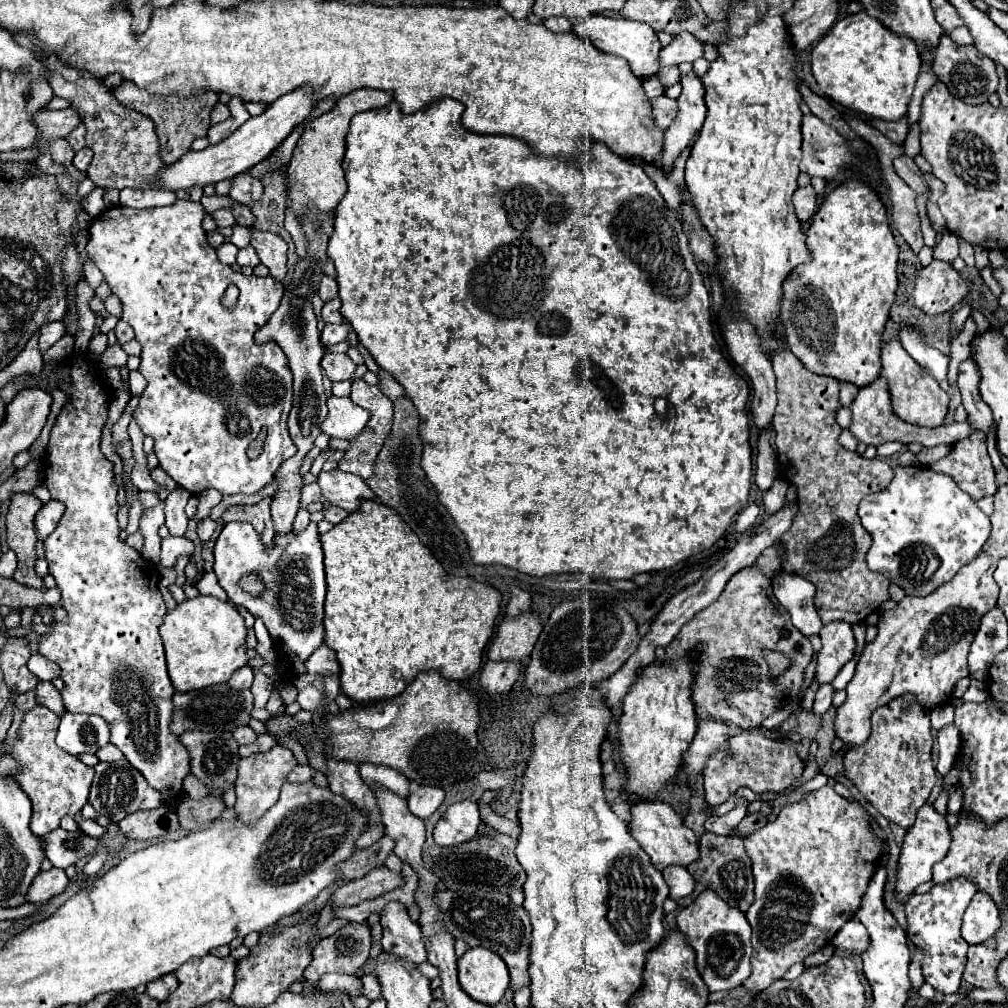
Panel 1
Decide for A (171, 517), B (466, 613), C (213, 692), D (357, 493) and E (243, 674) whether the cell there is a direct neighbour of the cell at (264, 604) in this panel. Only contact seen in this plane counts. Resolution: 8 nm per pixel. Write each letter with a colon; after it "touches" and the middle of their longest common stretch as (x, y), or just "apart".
A: apart
B: touches (326, 588)
C: apart
D: apart
E: apart

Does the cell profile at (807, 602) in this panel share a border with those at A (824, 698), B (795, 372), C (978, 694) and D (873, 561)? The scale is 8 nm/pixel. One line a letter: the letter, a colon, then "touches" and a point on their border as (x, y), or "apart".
A: apart
B: touches (815, 594)
C: apart
D: apart

